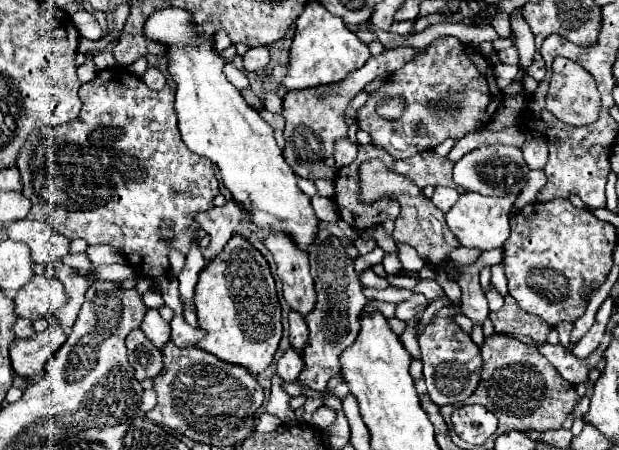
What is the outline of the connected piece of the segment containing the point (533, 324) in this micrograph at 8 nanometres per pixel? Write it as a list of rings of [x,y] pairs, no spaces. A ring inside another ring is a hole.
[[[506,296],[504,306],[500,308],[500,312],[492,312],[490,320],[494,324],[494,330],[500,332],[516,332],[516,334],[528,334],[532,340],[536,340],[538,344],[546,342],[548,332],[552,330],[550,324],[542,322],[542,318],[526,314],[518,302],[514,302],[514,298]]]

